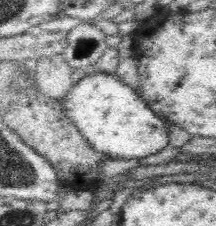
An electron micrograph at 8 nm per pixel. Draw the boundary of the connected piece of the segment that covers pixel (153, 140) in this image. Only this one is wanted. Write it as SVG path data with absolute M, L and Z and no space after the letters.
M87 73L62 99L67 117L95 151L111 158L142 159L167 147L170 131L160 118L117 74Z

